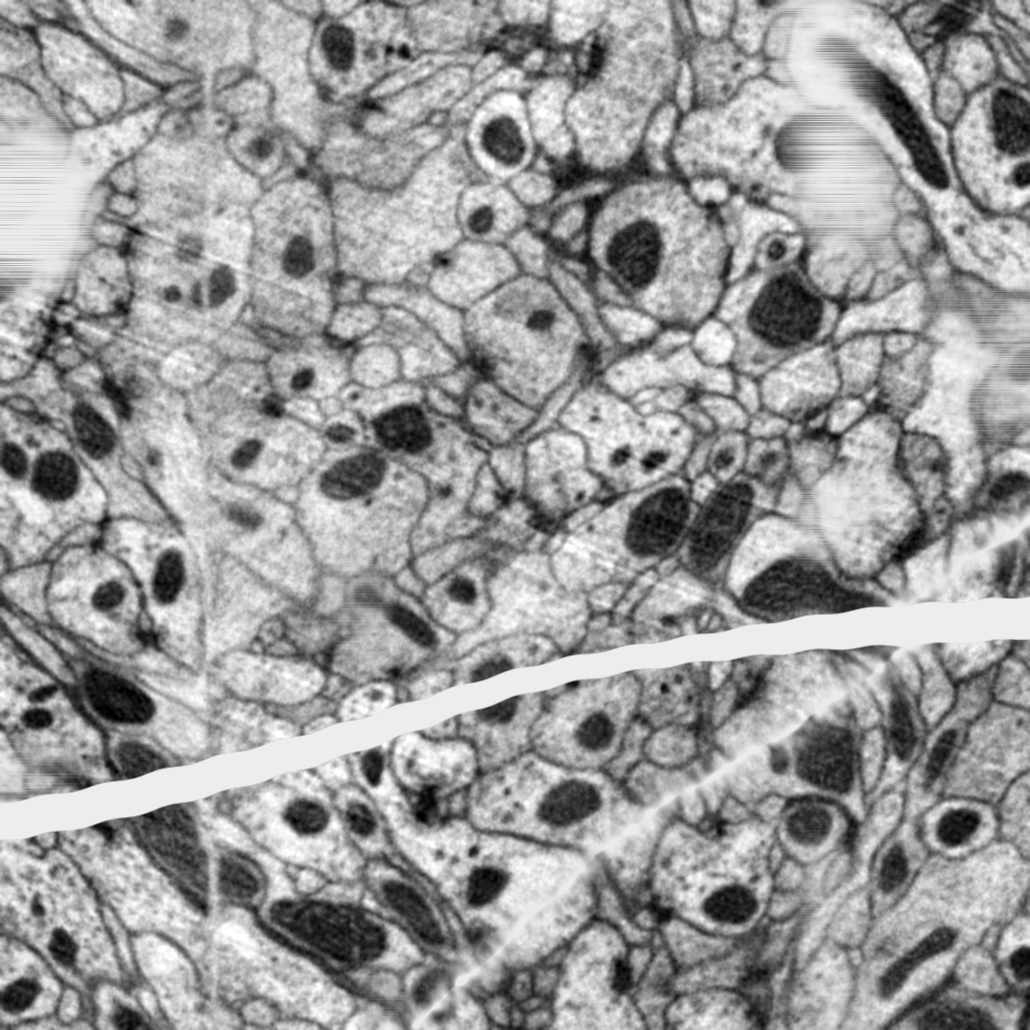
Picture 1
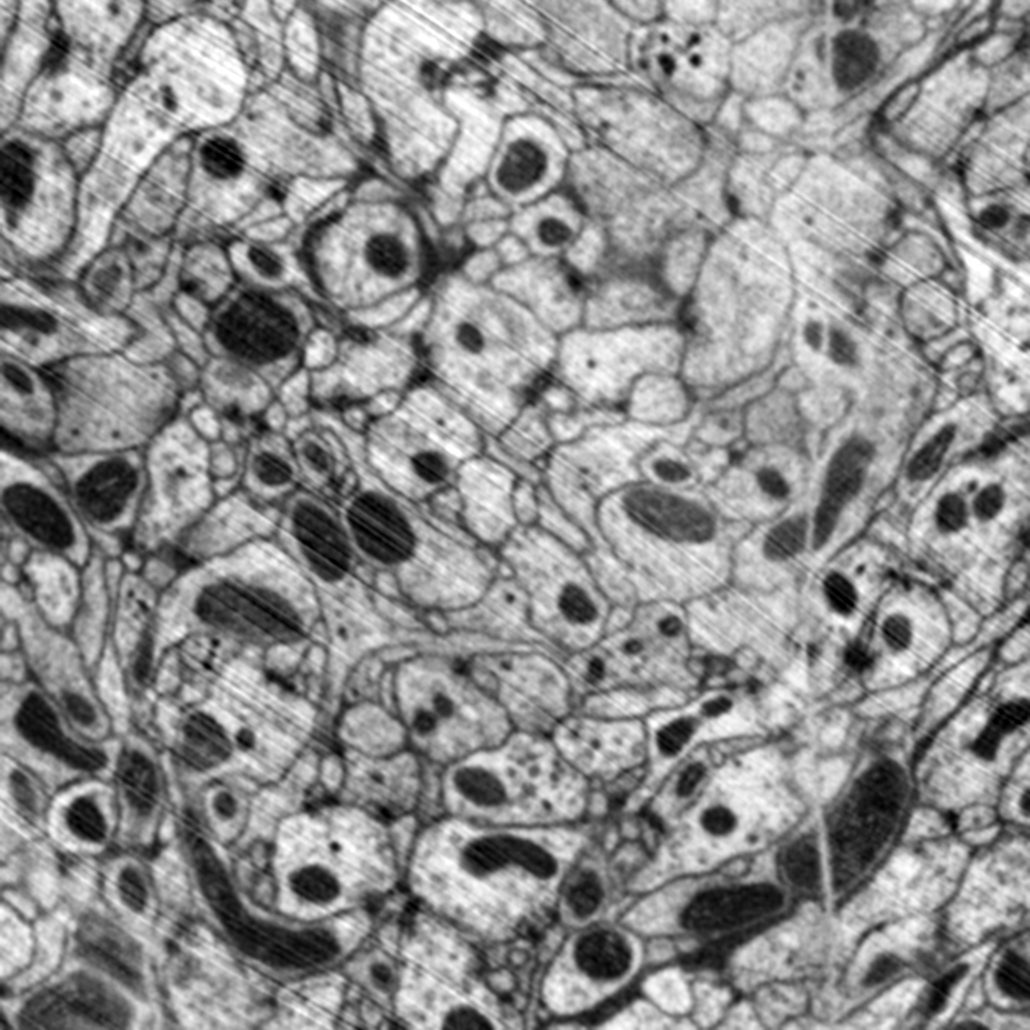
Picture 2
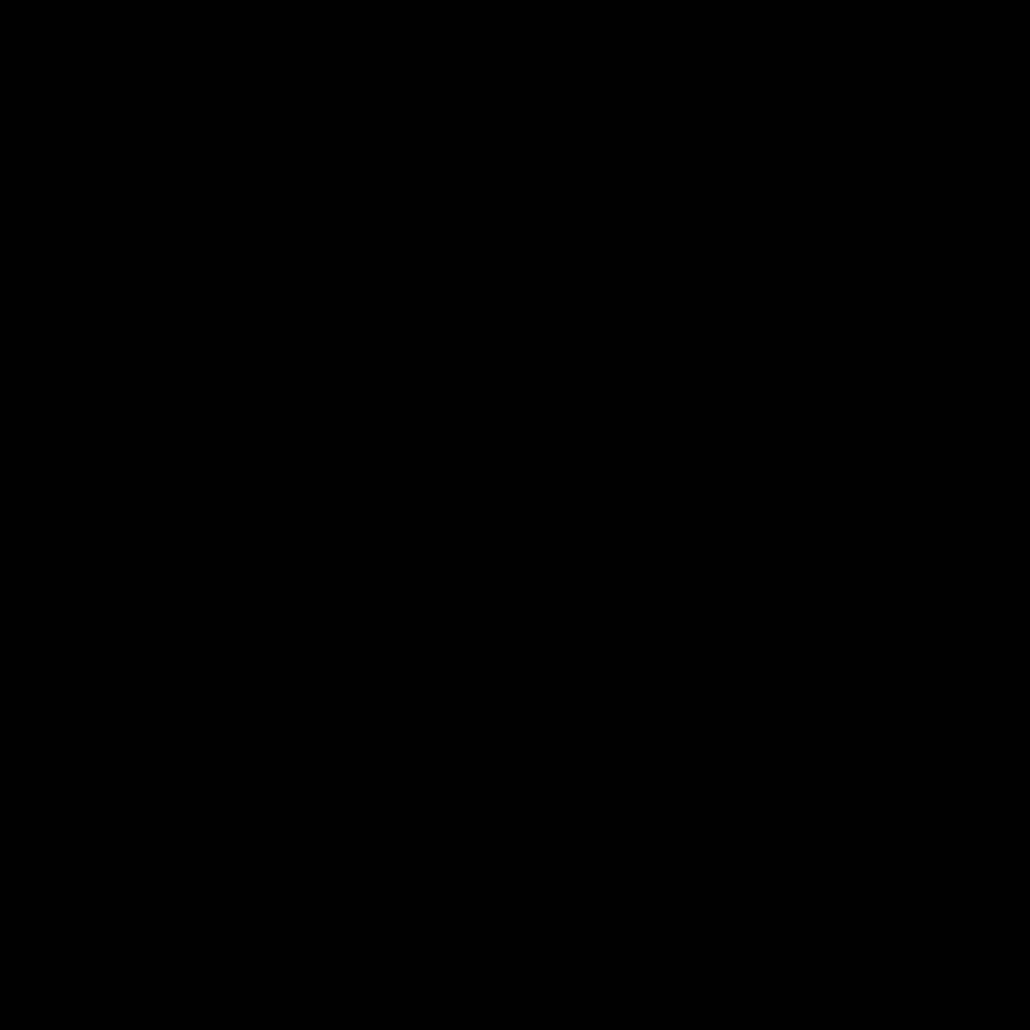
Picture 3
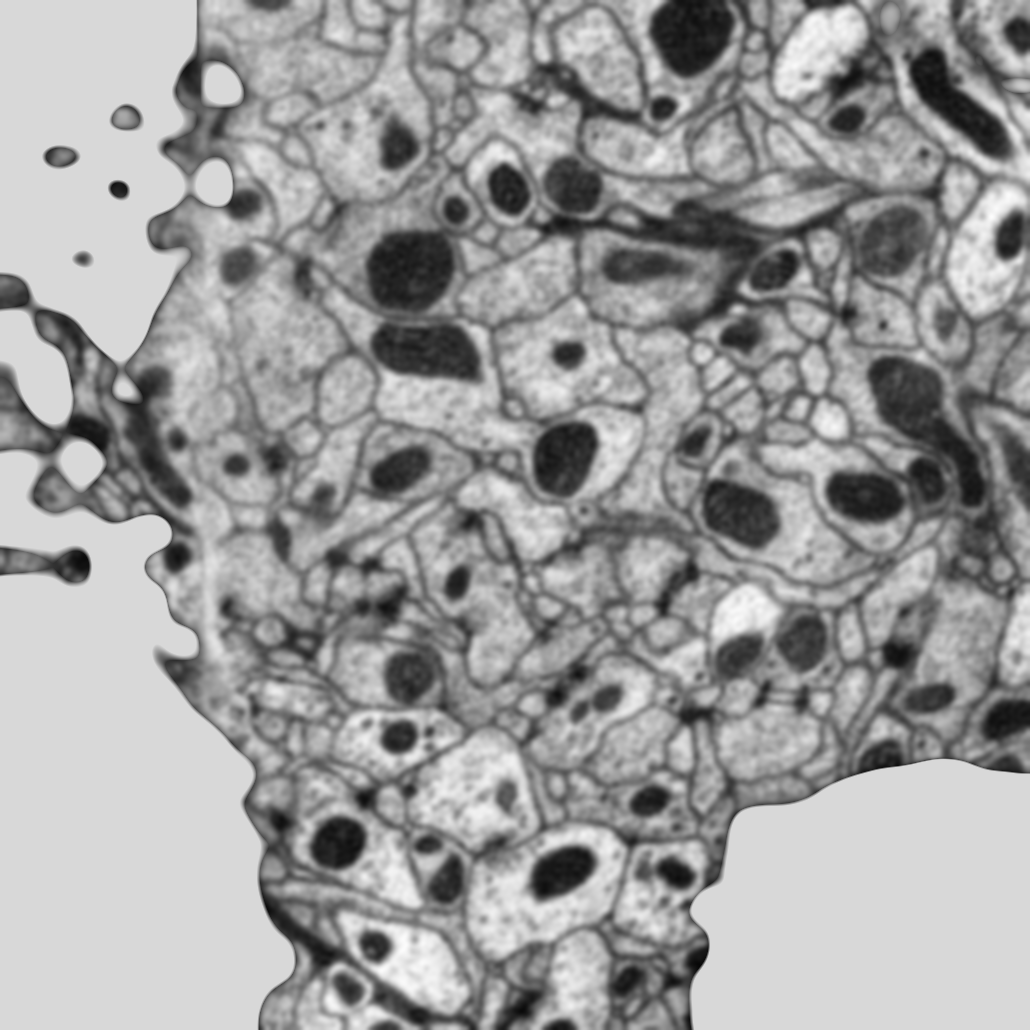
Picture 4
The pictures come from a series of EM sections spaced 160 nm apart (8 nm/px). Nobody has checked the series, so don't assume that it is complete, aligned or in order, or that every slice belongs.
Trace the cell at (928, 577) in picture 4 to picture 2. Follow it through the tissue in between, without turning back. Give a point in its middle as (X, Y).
(136, 602)

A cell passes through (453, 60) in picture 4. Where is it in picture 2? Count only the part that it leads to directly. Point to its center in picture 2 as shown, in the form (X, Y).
(511, 23)

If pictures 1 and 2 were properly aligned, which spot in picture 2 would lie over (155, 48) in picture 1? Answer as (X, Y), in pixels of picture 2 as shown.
(878, 69)

